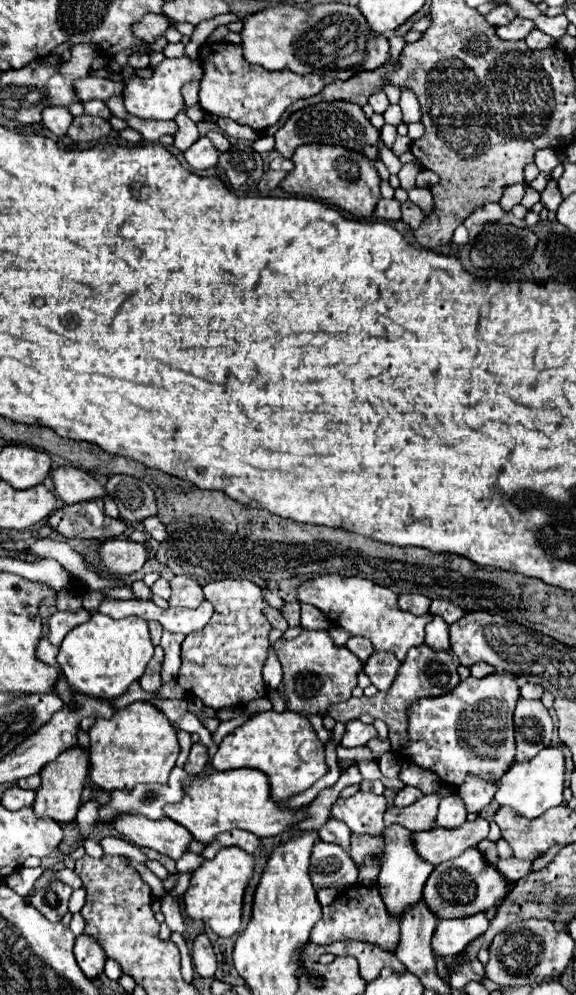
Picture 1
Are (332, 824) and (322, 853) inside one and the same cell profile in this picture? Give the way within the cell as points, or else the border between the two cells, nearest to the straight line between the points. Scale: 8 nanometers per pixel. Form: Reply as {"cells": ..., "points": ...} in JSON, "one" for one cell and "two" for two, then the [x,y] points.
{"cells":"two","points":[[319,840],[325,841],[329,844],[339,845],[340,847],[342,847],[342,849],[345,849],[348,852]]}

